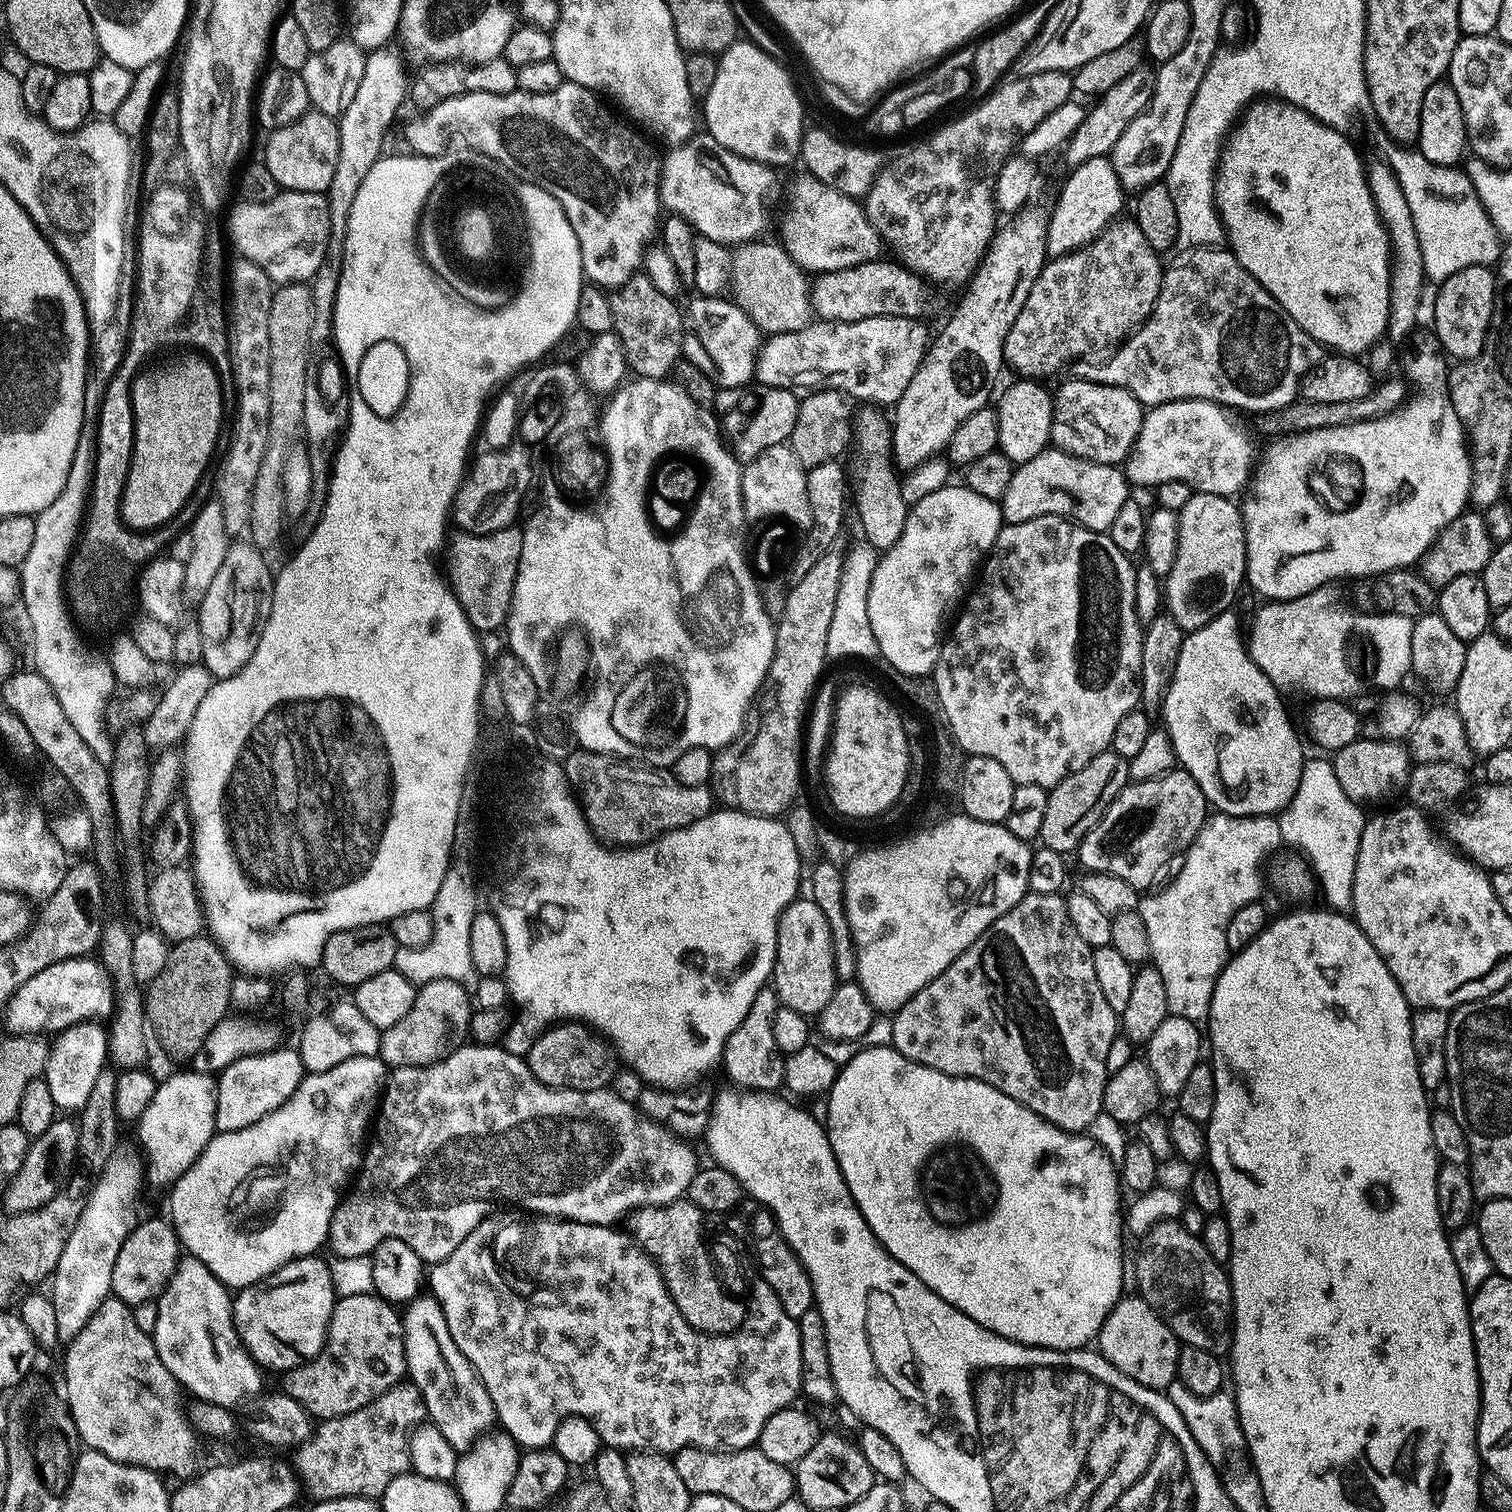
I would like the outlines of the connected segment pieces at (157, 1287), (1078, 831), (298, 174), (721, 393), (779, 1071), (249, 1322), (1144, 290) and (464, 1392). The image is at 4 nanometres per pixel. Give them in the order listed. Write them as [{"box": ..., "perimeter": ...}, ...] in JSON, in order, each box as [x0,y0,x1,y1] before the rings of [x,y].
[{"box":[111,1219,182,1306],"perimeter":[[[141,1219],[120,1244],[118,1258],[114,1263],[111,1295],[129,1306],[156,1300],[163,1294],[164,1287],[170,1282],[181,1259],[182,1245],[171,1223],[167,1219]]]},{"box":[1038,751,1129,854],"perimeter":[[[1114,751],[1100,752],[1090,762],[1073,772],[1069,772],[1062,782],[1050,789],[1046,802],[1046,814],[1042,817],[1042,830],[1038,840],[1050,850],[1065,854],[1075,853],[1080,840],[1100,819],[1116,795],[1129,783],[1126,760]]]},{"box":[262,110,340,193],"perimeter":[[[309,110],[300,116],[290,126],[284,126],[282,128],[277,128],[275,130],[269,131],[268,145],[264,148],[264,156],[262,156],[262,163],[270,170],[270,174],[274,174],[274,182],[278,182],[281,189],[290,192],[322,192],[327,193],[330,182],[334,178],[334,170],[338,170],[338,150],[340,149],[340,126],[339,123],[333,117],[322,114],[321,112],[315,110]]]},{"box":[714,382,800,465],"perimeter":[[[756,382],[743,388],[720,388],[716,393],[714,412],[720,415],[720,424],[725,432],[723,435],[732,455],[741,465],[746,465],[758,458],[762,450],[790,440],[791,431],[798,422],[799,404],[800,400],[793,389],[771,388]]]},{"box":[722,986,785,1094],"perimeter":[[[765,986],[758,990],[754,1002],[750,1002],[750,1010],[746,1010],[746,1018],[738,1022],[738,1026],[724,1043],[722,1065],[724,1072],[733,1080],[740,1090],[751,1090],[753,1093],[772,1094],[776,1087],[784,1084],[785,1057],[776,1048],[774,1042],[774,1014],[778,1007],[776,989]]]},{"box":[232,1254,338,1369],"perimeter":[[[316,1254],[299,1256],[274,1270],[274,1274],[265,1280],[235,1293],[232,1317],[236,1332],[253,1360],[265,1369],[298,1368],[314,1359],[324,1348],[338,1295],[331,1280],[329,1261],[320,1258]]]},{"box":[1004,223,1161,374],"perimeter":[[[1120,223],[1109,227],[1083,248],[1049,259],[1036,281],[1027,285],[1028,297],[1024,300],[1024,308],[1017,312],[1015,309],[1008,330],[1004,333],[1004,360],[1007,363],[1021,368],[1024,374],[1034,374],[1030,372],[1040,372],[1043,368],[1056,368],[1068,356],[1084,358],[1087,352],[1094,351],[1099,344],[1116,339],[1124,331],[1127,333],[1152,312],[1160,293],[1161,257],[1148,245],[1136,223]]]},{"box":[402,1294,497,1454],"perimeter":[[[421,1294],[409,1300],[402,1312],[404,1345],[411,1383],[422,1394],[428,1411],[428,1420],[446,1438],[458,1454],[474,1448],[485,1434],[493,1431],[497,1423],[494,1402],[486,1394],[486,1386],[470,1366],[470,1362],[454,1346],[450,1330],[440,1309],[440,1303],[430,1294]]]}]

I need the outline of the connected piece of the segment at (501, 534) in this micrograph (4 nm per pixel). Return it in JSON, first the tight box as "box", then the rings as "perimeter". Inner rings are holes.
{"box":[450,526,523,633],"perimeter":[[[516,526],[503,528],[485,536],[475,536],[473,532],[460,532],[451,537],[450,583],[466,618],[477,633],[496,632],[499,628],[501,631],[508,623],[518,562],[522,558],[523,537],[523,531]]]}

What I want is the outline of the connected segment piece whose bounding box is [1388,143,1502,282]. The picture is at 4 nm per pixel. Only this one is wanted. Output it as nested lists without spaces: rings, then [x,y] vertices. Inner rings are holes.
[[[1397,143],[1392,148],[1392,161],[1388,163],[1388,167],[1392,169],[1402,186],[1406,206],[1410,206],[1410,214],[1414,218],[1414,230],[1420,243],[1424,275],[1429,281],[1439,282],[1450,278],[1450,274],[1458,274],[1458,270],[1466,270],[1466,266],[1479,264],[1492,266],[1499,261],[1502,237],[1494,222],[1488,217],[1471,175],[1467,171],[1463,172],[1463,167],[1435,164],[1427,160],[1415,147]]]

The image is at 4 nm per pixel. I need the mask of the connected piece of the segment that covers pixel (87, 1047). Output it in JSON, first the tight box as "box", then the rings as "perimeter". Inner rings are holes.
{"box":[42,1022,109,1110],"perimeter":[[[85,1022],[66,1028],[55,1037],[56,1042],[53,1041],[42,1078],[48,1084],[50,1098],[57,1109],[80,1110],[93,1089],[93,1083],[97,1081],[98,1072],[106,1066],[109,1059],[108,1036],[100,1027],[99,1023]]]}

